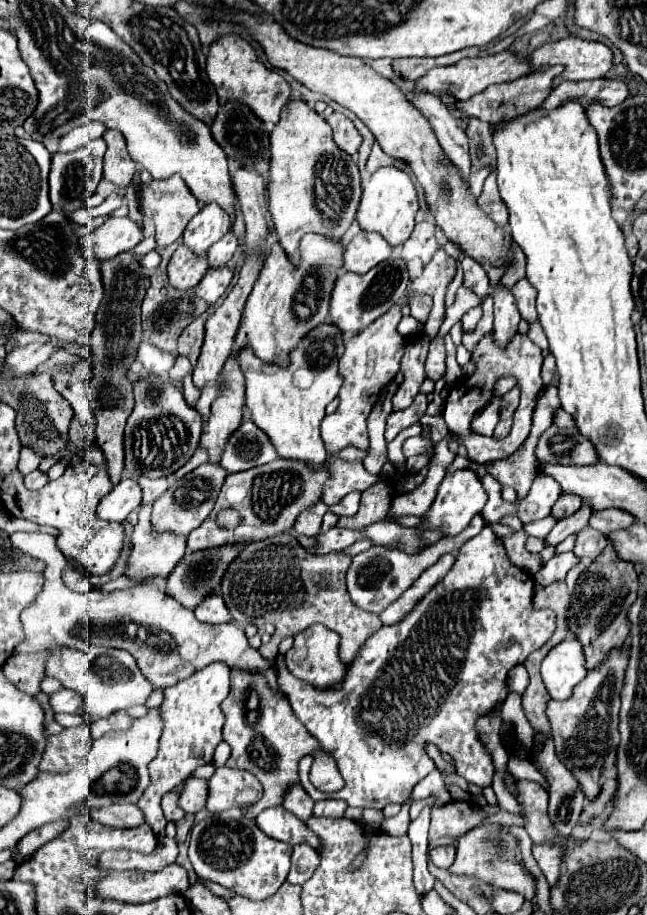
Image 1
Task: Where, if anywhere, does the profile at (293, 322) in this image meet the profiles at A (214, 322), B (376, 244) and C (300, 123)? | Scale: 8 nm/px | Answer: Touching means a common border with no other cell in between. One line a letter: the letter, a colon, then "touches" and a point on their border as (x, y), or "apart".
A: touches (245, 304)
B: touches (342, 259)
C: touches (300, 242)

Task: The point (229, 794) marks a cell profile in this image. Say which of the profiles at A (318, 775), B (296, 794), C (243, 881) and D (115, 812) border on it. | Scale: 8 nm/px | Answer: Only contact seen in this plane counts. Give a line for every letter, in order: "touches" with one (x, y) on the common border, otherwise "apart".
A: touches (247, 771)
B: apart
C: touches (227, 809)
D: apart

